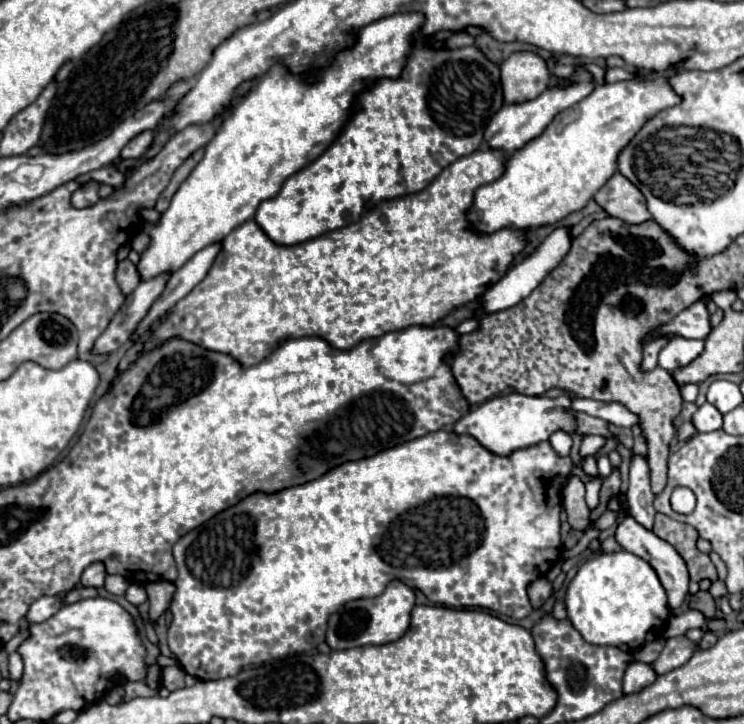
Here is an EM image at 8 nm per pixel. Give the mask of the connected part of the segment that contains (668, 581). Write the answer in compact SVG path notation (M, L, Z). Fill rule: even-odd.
M626 516L626 520L622 520L622 524L618 526L616 540L622 544L622 548L626 552L632 552L632 554L644 558L656 570L656 574L658 574L658 578L660 578L660 582L662 582L662 586L664 586L664 590L668 594L668 606L672 610L680 608L682 602L684 602L684 598L686 598L686 594L688 594L688 582L690 582L686 564L680 558L680 554L668 542L664 542L662 538L658 538L654 532L646 530L644 526L640 526L632 516Z

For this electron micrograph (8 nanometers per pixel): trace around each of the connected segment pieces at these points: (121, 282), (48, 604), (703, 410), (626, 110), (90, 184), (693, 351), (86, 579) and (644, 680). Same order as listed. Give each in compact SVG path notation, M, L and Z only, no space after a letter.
M122 260L118 264L116 282L118 282L118 286L120 286L120 290L122 290L124 296L128 296L140 284L140 274L138 274L136 266L130 260Z
M42 596L40 600L36 600L34 604L30 604L24 620L28 624L38 624L48 620L50 616L54 616L58 610L62 608L62 600L60 596Z
M706 402L692 414L692 424L696 432L714 432L722 428L722 414L712 404Z
M670 66L668 70L634 68L632 70L634 78L596 86L588 98L560 112L538 138L530 140L522 150L518 150L508 158L506 172L502 174L502 178L478 188L478 198L474 198L474 206L468 212L468 220L472 222L472 226L488 234L500 228L530 230L544 224L558 224L568 214L582 210L586 202L618 170L618 154L628 146L628 142L636 136L636 132L644 126L644 122L654 118L660 110L682 102L682 98L670 86L670 78L674 74L678 74L678 68L674 66Z
M88 180L88 182L84 182L84 184L80 184L80 188L72 194L72 204L76 206L76 208L86 208L86 206L92 206L92 204L96 204L98 200L100 200L100 196L98 196L98 182L94 182L94 180Z
M674 338L660 350L658 366L672 374L674 370L688 366L694 358L698 358L702 354L702 350L704 350L704 340Z
M94 562L92 566L88 566L82 574L82 586L104 586L104 578L106 578L106 570L102 562Z
M632 662L624 674L624 694L636 694L644 686L650 686L656 680L656 674L650 664Z

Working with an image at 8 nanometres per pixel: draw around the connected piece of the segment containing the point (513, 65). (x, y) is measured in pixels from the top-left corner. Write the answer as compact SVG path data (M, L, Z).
M530 50L510 54L500 70L504 102L508 104L536 98L548 88L550 82L550 70L546 60Z

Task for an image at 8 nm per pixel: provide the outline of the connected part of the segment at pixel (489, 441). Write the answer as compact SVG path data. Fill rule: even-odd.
M510 392L504 396L490 398L478 406L474 406L466 416L462 416L454 424L456 434L472 434L482 446L490 452L508 456L512 450L528 448L538 442L548 440L556 430L572 434L576 430L576 420L572 418L570 398L542 398L542 396L524 396L518 392Z

